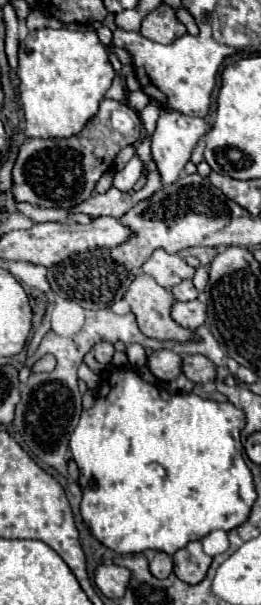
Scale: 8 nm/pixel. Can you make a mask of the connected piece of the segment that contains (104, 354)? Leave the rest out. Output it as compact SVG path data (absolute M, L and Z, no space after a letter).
M98 342L98 344L94 344L94 348L92 348L92 352L94 352L94 356L96 356L96 360L100 362L100 364L110 364L110 360L112 360L112 356L114 356L114 346L110 344L110 342Z

